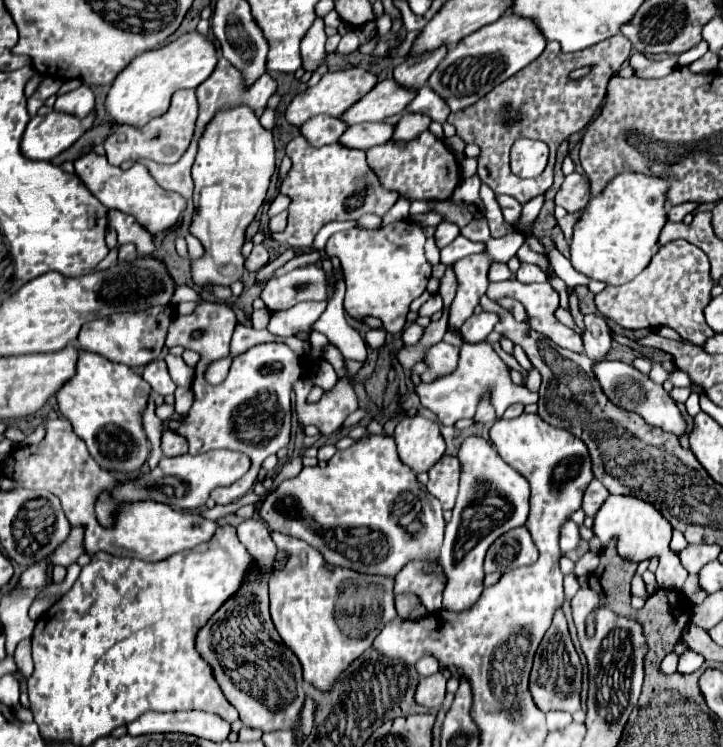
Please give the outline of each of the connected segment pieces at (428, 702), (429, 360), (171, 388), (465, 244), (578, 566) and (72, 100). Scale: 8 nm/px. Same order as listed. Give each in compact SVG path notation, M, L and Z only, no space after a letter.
M440 671L430 677L424 677L416 689L416 701L430 709L440 707L444 697L446 697L446 677Z
M438 343L434 345L432 349L428 349L426 353L426 365L430 367L422 379L424 381L432 381L440 375L446 375L450 371L454 371L454 367L458 365L458 351L460 347L454 347L454 345L448 345L448 343Z
M154 359L152 363L148 363L142 377L144 377L144 381L150 383L152 391L156 391L160 395L170 395L176 391L176 383L170 379L164 359Z
M458 235L450 245L446 245L442 249L442 253L440 253L442 255L442 263L444 265L450 265L450 263L454 263L454 261L458 261L458 259L470 255L470 253L480 253L480 249L482 247L478 243L472 243L466 237Z
M587 552L582 558L575 564L574 572L576 576L589 576L599 566L600 558L599 554Z
M80 85L78 89L58 95L56 111L64 111L64 113L72 113L76 117L86 117L92 109L94 109L94 93L88 85Z

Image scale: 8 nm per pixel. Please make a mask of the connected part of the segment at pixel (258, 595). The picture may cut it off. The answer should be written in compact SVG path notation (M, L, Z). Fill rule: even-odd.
M252 575L246 585L212 615L206 627L200 629L196 649L212 665L220 689L238 709L246 727L278 731L296 725L306 701L302 667L274 629L268 611L266 579Z

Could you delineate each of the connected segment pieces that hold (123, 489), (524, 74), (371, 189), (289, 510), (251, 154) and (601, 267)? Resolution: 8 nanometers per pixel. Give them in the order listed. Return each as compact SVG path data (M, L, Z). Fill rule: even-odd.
M208 451L202 455L178 455L178 457L162 457L156 469L152 469L148 475L142 475L130 483L122 483L112 495L102 493L96 505L96 515L102 525L114 523L114 511L118 505L126 501L140 501L140 499L152 499L166 503L170 507L182 509L182 511L196 511L206 505L210 493L218 487L228 487L236 479L240 479L250 467L250 459L242 455L240 451Z
M624 35L610 37L578 53L562 53L558 43L550 41L538 61L530 63L528 67L518 71L518 75L512 75L510 79L494 87L494 91L486 93L478 103L474 103L474 107L450 113L446 121L456 127L456 135L462 137L466 143L476 143L482 149L482 155L478 159L480 181L492 187L494 193L514 197L520 205L528 203L538 195L544 195L546 189L552 185L556 149L572 133L578 133L590 123L600 101L606 95L608 79L620 71L622 63L630 55L630 49L632 45ZM580 67L590 67L590 73L580 79L572 79L570 73ZM512 109L518 111L514 123ZM518 137L540 139L550 147L546 171L536 179L518 179L510 171L510 147Z
M298 135L288 143L286 155L292 159L292 167L280 185L280 193L292 197L292 203L286 229L272 235L280 245L308 249L314 235L328 221L358 219L366 213L376 213L382 217L398 199L396 191L386 191L378 183L378 175L374 175L366 163L366 151L350 149L342 143L314 147L302 135Z
M366 433L352 447L336 451L326 467L304 467L296 477L286 479L260 505L260 517L272 531L298 537L318 549L334 567L348 567L370 575L398 575L414 559L436 559L444 537L444 517L440 501L418 483L416 473L398 459L392 437Z
M238 105L230 111L218 113L210 125L206 127L200 145L198 145L198 155L192 167L192 179L194 179L194 205L196 211L192 215L192 225L190 233L202 243L204 255L198 259L192 259L190 263L190 273L194 285L206 289L208 285L224 285L230 287L234 281L238 281L244 275L244 261L246 257L242 255L242 245L246 241L246 229L254 221L260 205L264 203L270 177L274 173L274 139L272 133L266 131L256 113L246 107Z
M636 171L618 173L600 195L592 197L578 221L570 241L572 267L606 285L622 285L638 277L658 251L658 237L668 221L668 179Z

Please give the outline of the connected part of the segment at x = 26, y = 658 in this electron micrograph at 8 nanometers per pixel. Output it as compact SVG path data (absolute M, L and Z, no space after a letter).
M22 639L16 647L16 653L14 653L14 659L16 659L16 665L20 669L20 673L24 677L30 677L34 665L32 665L32 657L30 657L30 639Z

